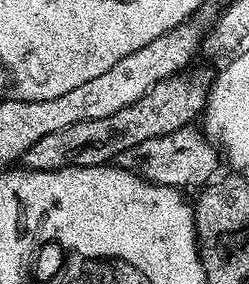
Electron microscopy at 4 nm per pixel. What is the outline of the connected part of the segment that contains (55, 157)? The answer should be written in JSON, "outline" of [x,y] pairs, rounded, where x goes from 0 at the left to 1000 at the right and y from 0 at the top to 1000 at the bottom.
{"outline":[[[743,246],[635,289],[586,317],[554,359],[490,373],[490,387],[426,415],[378,415],[378,430],[297,430],[297,444],[265,444],[265,458],[217,458],[217,472],[185,472],[185,486],[137,500],[137,514],[104,528],[88,556],[92,588],[249,599],[434,577],[462,567],[490,528],[522,528],[522,514],[554,514],[554,500],[586,500],[586,486],[651,486],[699,458],[759,447],[783,426],[771,419],[783,408],[791,419],[815,398],[859,278],[855,257],[771,250]]]}

